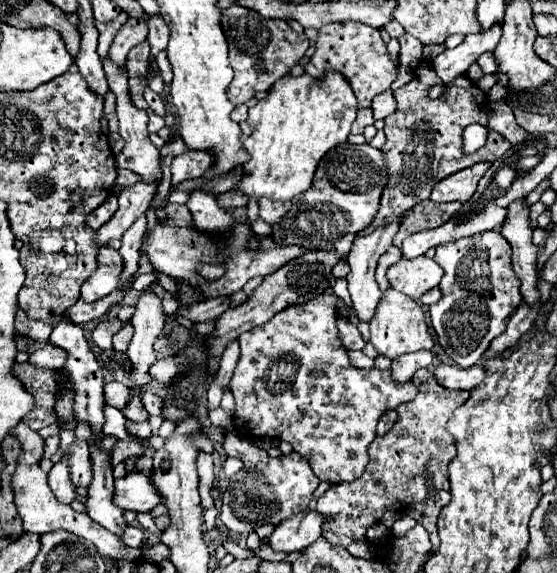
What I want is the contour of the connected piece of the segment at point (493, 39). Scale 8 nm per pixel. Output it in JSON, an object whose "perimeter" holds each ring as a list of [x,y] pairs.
{"perimeter":[[[492,26],[492,30],[482,34],[468,34],[464,42],[452,50],[444,50],[440,56],[432,60],[432,68],[444,84],[454,82],[460,74],[464,74],[470,64],[478,60],[480,54],[490,52],[498,46],[502,34],[502,26]]]}

